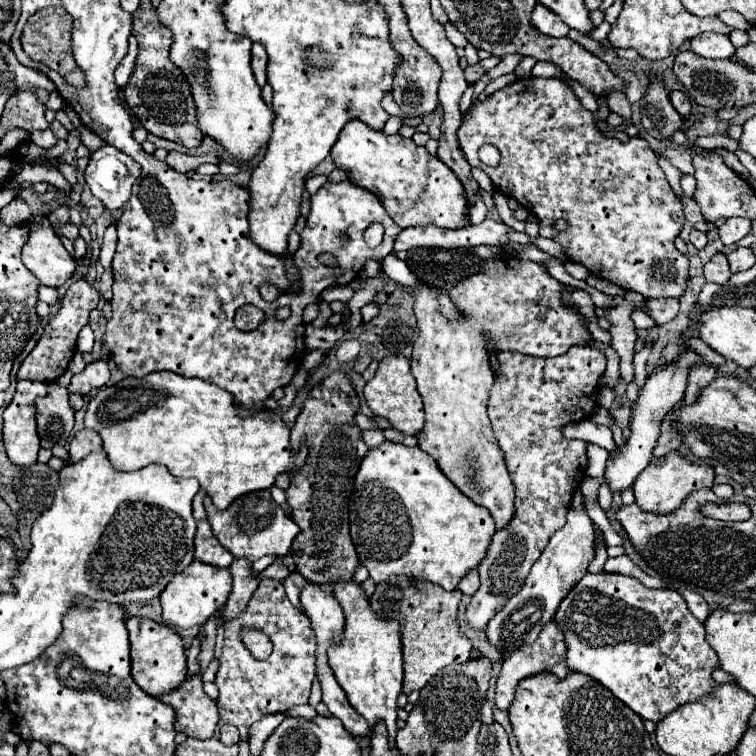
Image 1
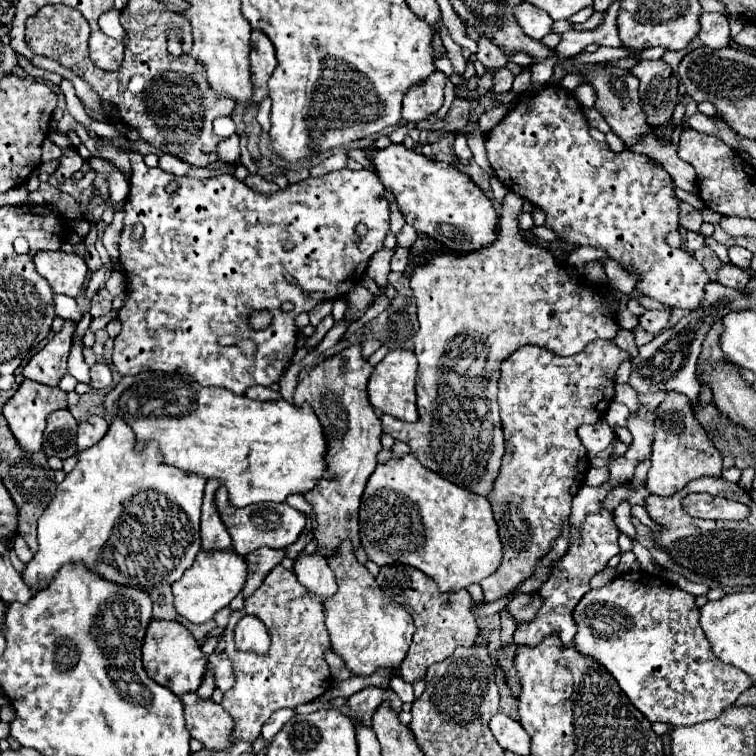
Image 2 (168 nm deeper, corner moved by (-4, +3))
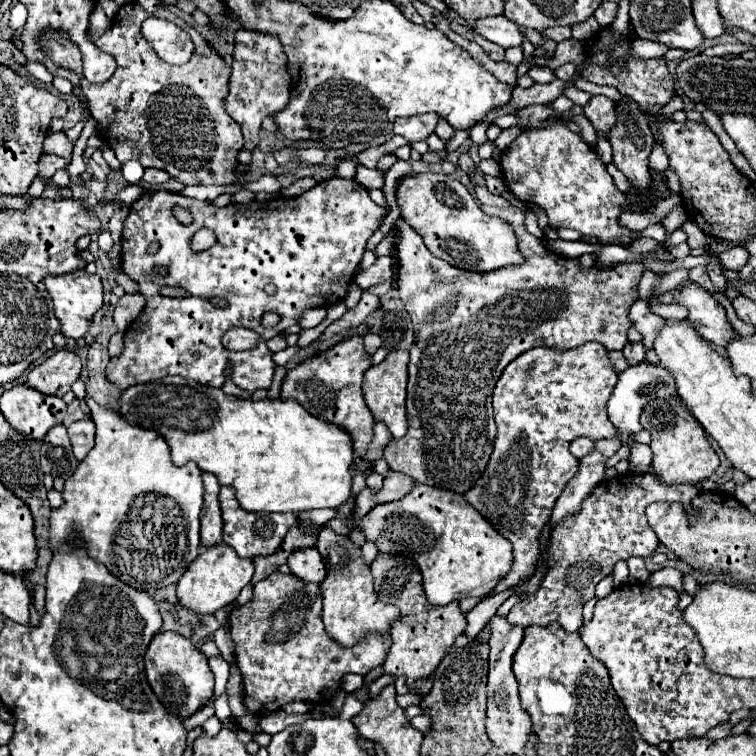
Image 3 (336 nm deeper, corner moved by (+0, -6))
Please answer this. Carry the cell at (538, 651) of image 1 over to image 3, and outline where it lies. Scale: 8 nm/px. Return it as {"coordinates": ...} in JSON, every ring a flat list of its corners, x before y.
{"coordinates":[[618,474,600,482,588,494,580,512,576,516,568,516,568,520,552,532,552,568,548,568,548,576,544,576,540,592,518,602,510,610,508,620,522,628,528,628,530,624,548,626,550,622,558,622,566,632,580,630,582,606,594,598,596,584,612,574,614,564,632,556,646,558,660,544,644,516,644,508,660,501,681,502,688,506,696,496,698,490,694,484,660,484,660,480,650,474]]}

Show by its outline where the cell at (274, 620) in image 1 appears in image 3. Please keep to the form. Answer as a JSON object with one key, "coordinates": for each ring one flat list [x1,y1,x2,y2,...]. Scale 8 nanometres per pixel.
{"coordinates":[[272,572,256,582,254,600,236,606,230,612,228,626,236,646,236,664,244,680,244,706,252,714,270,714,294,700,306,700,310,704,320,704,322,700,326,704,346,674,366,676,384,662,392,644,390,632,368,636,356,648,332,644,322,622,320,586,282,572]]}

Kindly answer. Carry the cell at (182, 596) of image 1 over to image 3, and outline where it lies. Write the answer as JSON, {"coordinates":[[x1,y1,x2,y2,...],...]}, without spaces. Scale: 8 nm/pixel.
{"coordinates":[[216,544,202,550,202,554,198,554,196,560,188,566,184,576,178,580,176,596,180,598,182,606,194,610,196,614,214,614,216,610,232,604,238,598,240,590,246,584,250,584,252,576,254,576,252,560,236,556,236,552,228,548,228,544]]}

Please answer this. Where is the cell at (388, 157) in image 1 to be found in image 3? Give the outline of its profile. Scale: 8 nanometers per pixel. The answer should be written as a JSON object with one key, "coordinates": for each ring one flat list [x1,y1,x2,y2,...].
{"coordinates":[[444,174,406,176,396,192,402,218,422,236,430,252,452,266,472,272,494,272,512,264,522,264,516,234,502,218,484,214,468,188]]}

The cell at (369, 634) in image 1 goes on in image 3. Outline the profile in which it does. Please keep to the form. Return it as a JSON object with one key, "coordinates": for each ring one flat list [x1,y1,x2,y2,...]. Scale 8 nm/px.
{"coordinates":[[324,526,318,534,318,552,326,564,326,578,320,582,320,590,324,596,322,620,326,624,326,632,332,640,342,646,354,646,364,638,366,632,388,632,390,624,400,618,400,612,392,604,384,604,376,598,374,580,370,566,364,562,362,552,348,536,340,536,328,526]]}

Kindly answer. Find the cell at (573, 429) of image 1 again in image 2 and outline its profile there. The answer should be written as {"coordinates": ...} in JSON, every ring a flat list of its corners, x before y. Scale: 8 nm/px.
{"coordinates":[[598,419,594,425,580,425,580,441,588,449,588,455,594,457,600,451,604,451,614,441,614,429,604,423,604,419]]}

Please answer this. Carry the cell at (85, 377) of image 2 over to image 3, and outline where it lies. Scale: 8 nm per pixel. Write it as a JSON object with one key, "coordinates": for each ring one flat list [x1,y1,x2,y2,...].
{"coordinates":[[88,395,85,402,96,424,96,444,88,456,78,464,76,472,64,486,64,506,52,510,50,516,50,544,54,550,68,552,72,544,66,542,72,524,82,530,82,540,88,554,102,562,124,584,156,592,158,588,176,584,188,564,198,556,200,548,200,510,202,510,202,472,196,464,172,464,166,440,156,430,146,430,128,424,120,412,98,405]]}

